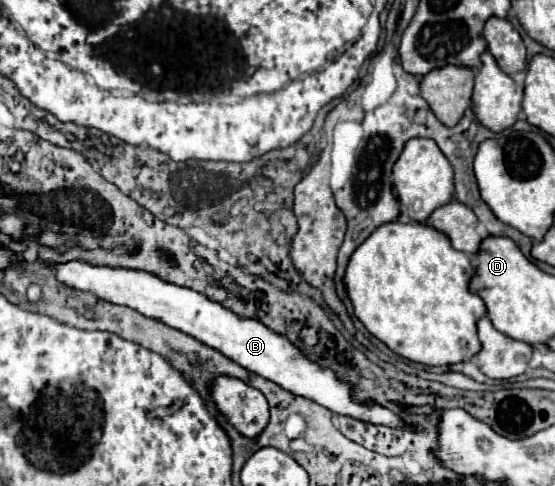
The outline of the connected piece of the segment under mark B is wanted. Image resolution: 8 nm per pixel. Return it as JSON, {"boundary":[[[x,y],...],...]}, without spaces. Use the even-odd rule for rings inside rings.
{"boundary":[[[71,260],[71,262],[57,262],[51,264],[51,268],[57,274],[57,280],[63,282],[69,288],[91,292],[97,298],[113,304],[121,304],[127,308],[133,308],[141,312],[143,316],[149,316],[153,320],[159,320],[175,330],[181,330],[185,334],[191,334],[193,338],[205,342],[207,346],[223,352],[249,372],[255,372],[267,380],[277,382],[285,390],[291,390],[293,394],[305,396],[331,412],[345,414],[357,420],[373,422],[373,424],[385,424],[385,426],[405,426],[397,414],[393,414],[387,408],[381,406],[363,406],[353,402],[349,384],[339,382],[331,370],[323,370],[319,364],[307,360],[285,336],[271,332],[267,326],[263,326],[259,320],[245,320],[233,314],[231,310],[223,308],[217,302],[207,300],[203,294],[193,292],[189,288],[181,288],[175,284],[169,284],[161,280],[159,276],[153,276],[145,270],[129,270],[129,268],[109,268],[109,266],[95,266],[83,260]]]}

